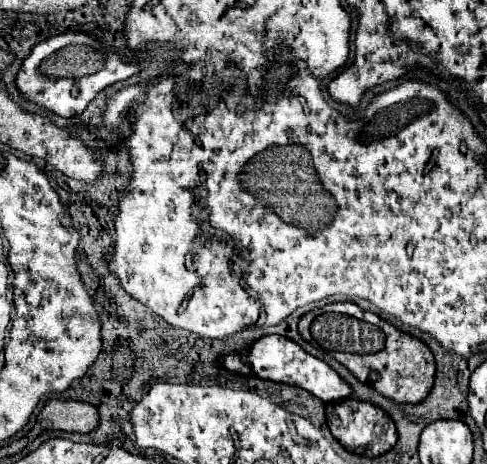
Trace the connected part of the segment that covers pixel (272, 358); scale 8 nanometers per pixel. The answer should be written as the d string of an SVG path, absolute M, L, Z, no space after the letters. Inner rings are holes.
M264 336L256 342L252 342L252 346L248 346L242 352L224 354L222 368L226 368L228 372L238 372L242 376L258 376L258 378L272 380L272 382L300 386L300 388L312 392L314 396L318 396L322 402L338 402L338 400L350 396L350 386L344 380L340 380L340 376L326 362L310 356L308 352L304 352L296 342L288 340L286 336Z

